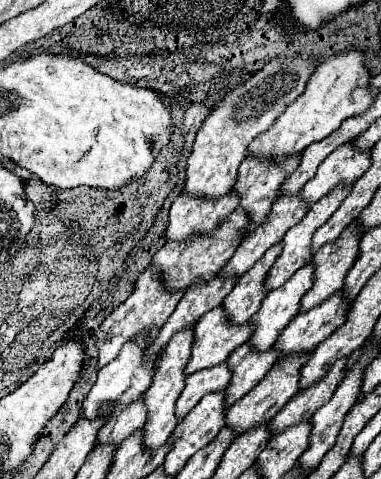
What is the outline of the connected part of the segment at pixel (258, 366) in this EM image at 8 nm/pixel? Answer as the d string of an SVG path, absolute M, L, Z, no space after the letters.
M240 345L230 357L228 367L232 369L230 385L226 387L226 407L234 405L238 399L242 399L254 385L272 369L274 361L278 359L278 353L274 349L268 349L264 353L256 353L250 349L250 345Z

